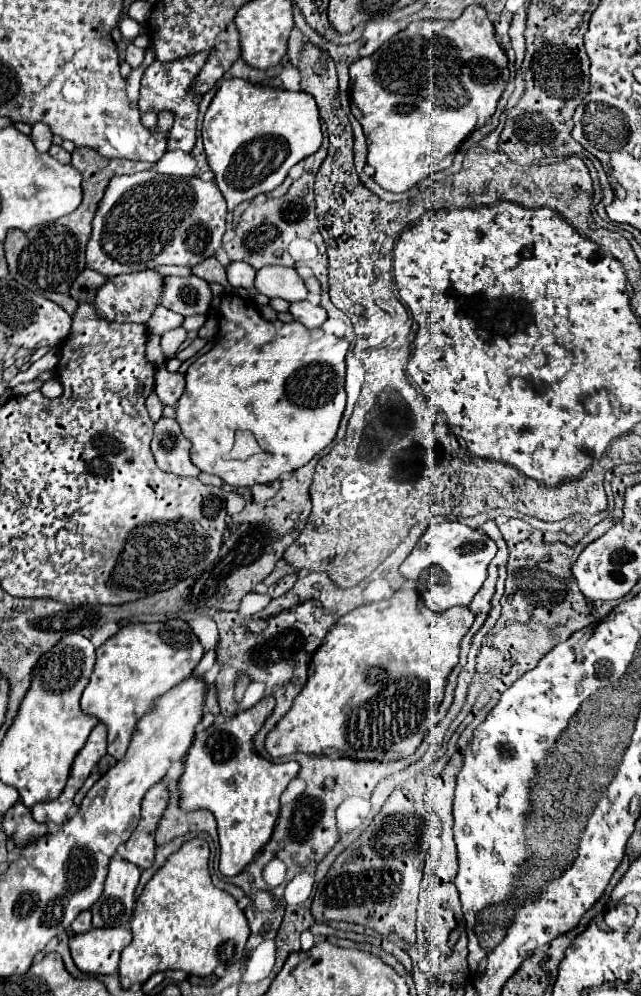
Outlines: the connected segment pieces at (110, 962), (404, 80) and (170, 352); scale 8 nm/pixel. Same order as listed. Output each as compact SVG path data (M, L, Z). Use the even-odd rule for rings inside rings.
M90 929L70 939L70 953L76 967L88 975L108 975L118 969L122 949L132 941L128 929Z
M470 5L464 9L464 13L454 19L454 21L440 21L440 19L424 19L424 21L412 21L406 29L402 29L400 33L396 33L390 41L386 41L374 55L370 57L362 57L358 63L352 63L350 65L350 83L352 83L352 89L350 89L350 97L352 97L352 115L360 121L362 129L364 129L364 135L366 135L366 143L368 143L368 157L366 157L366 163L374 167L374 181L386 189L386 191L392 191L392 193L402 193L402 191L408 191L412 189L416 183L420 183L422 179L426 179L430 173L436 171L436 165L458 151L460 143L478 127L482 127L486 123L488 117L494 115L496 111L496 103L502 95L502 91L506 89L508 85L508 57L504 53L504 49L500 47L500 43L496 41L494 37L494 25L490 23L488 19L488 13L482 5Z
M178 327L174 331L168 331L160 337L160 345L162 345L162 351L166 357L174 357L178 353L178 347L182 345L182 341L186 339L186 331L184 327Z

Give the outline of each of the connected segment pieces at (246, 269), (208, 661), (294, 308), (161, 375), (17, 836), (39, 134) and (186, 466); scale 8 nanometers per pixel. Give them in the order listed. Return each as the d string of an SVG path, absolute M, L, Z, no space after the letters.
M234 261L226 267L226 277L228 277L228 283L232 287L244 287L244 289L252 289L254 287L254 275L256 271L248 265L248 263L240 263L240 261Z
M208 651L208 653L204 653L204 657L202 657L202 661L198 663L198 667L194 669L194 677L202 677L212 665L216 663L216 655L214 655L214 651Z
M296 301L290 305L290 313L294 315L296 321L306 325L308 329L320 327L326 321L326 311L320 305L312 305L310 301Z
M166 363L156 367L156 395L164 405L176 405L182 391L184 391L184 375L182 373L170 373L166 369Z
M18 801L4 813L4 831L16 841L16 847L24 847L28 841L46 835L46 825L32 819L30 809Z
M42 123L34 125L30 137L32 137L32 141L34 141L38 151L48 151L50 145L52 145L52 133L50 133L48 125L42 125Z
M162 417L156 423L152 439L152 455L156 465L180 477L198 477L200 469L190 461L190 441L182 435L176 419Z

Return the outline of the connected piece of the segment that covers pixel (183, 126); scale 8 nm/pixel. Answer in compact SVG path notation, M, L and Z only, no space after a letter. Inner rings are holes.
M202 51L190 57L182 57L178 61L154 61L150 67L146 67L144 75L142 75L142 89L140 89L140 119L144 123L144 127L154 129L158 113L160 111L170 111L174 113L174 125L168 133L168 151L184 151L190 153L194 143L196 143L196 117L198 117L198 93L190 91L190 87L194 85L196 75L202 69L202 63L206 63L210 51Z

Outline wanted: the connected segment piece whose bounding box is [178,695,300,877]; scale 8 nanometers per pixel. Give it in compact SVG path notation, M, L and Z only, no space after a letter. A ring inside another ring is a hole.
M264 697L262 701L258 701L258 705L254 705L252 709L240 711L234 717L226 719L224 723L212 723L208 729L196 733L192 747L186 755L184 761L184 773L178 779L178 807L186 813L190 811L210 811L218 823L218 837L220 837L220 873L226 877L238 875L254 857L256 851L260 851L276 825L278 813L280 813L280 795L284 793L284 789L288 787L288 783L298 775L300 765L296 761L286 761L286 763L272 763L268 759L262 759L256 755L254 745L252 745L252 737L254 733L262 727L262 723L266 721L266 717L272 713L274 709L274 697Z

